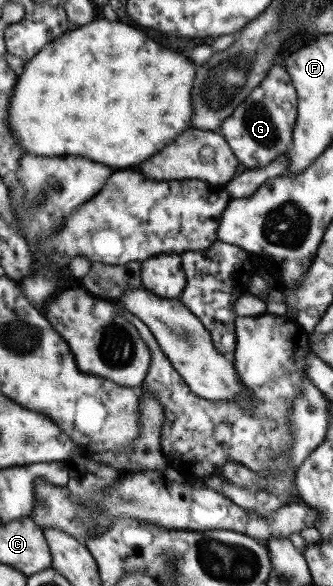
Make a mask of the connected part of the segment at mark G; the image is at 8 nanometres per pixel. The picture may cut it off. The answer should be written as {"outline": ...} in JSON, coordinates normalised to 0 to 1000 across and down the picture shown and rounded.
{"outline":[[[829,108],[796,133],[778,140],[778,145],[754,154],[754,159],[694,191],[682,203],[670,201],[664,217],[655,217],[655,225],[667,235],[682,241],[691,256],[712,270],[715,278],[724,278],[739,288],[790,287],[805,278],[814,278],[829,268],[862,261],[871,251],[877,224],[889,205],[892,183],[889,155],[871,140],[868,128],[847,109]]]}

